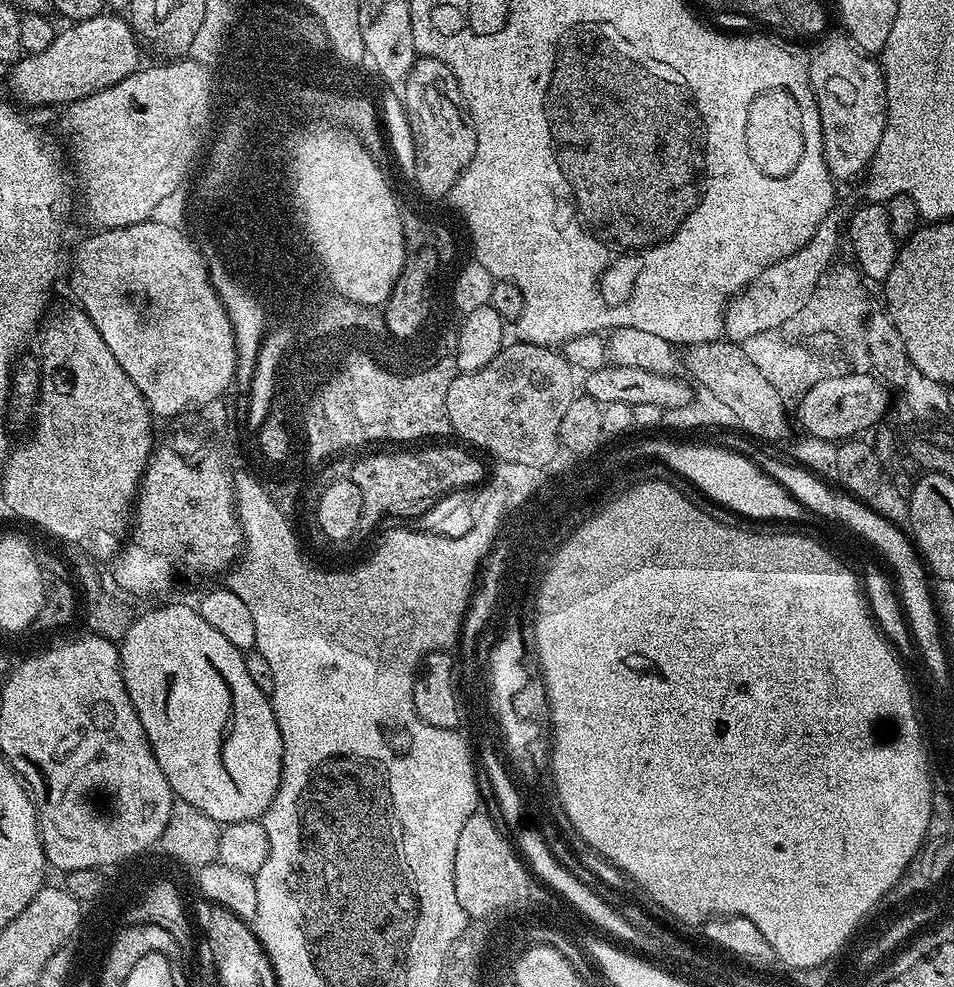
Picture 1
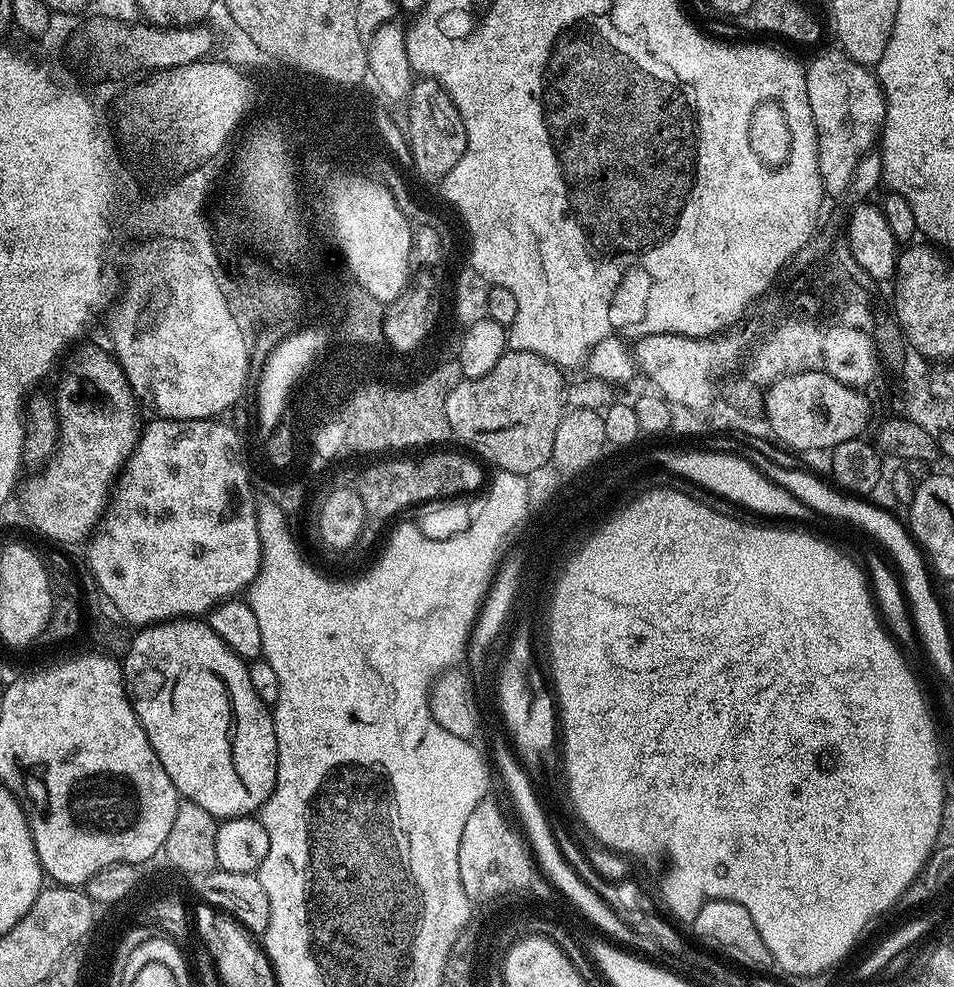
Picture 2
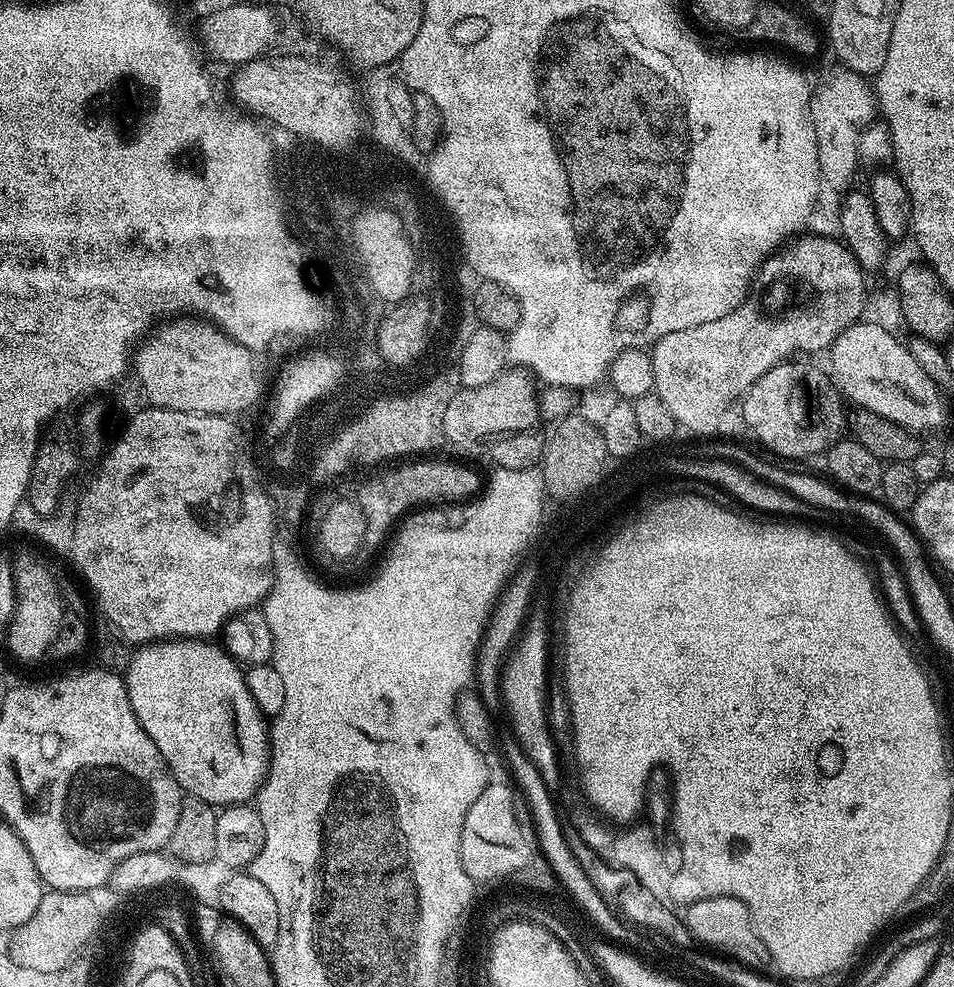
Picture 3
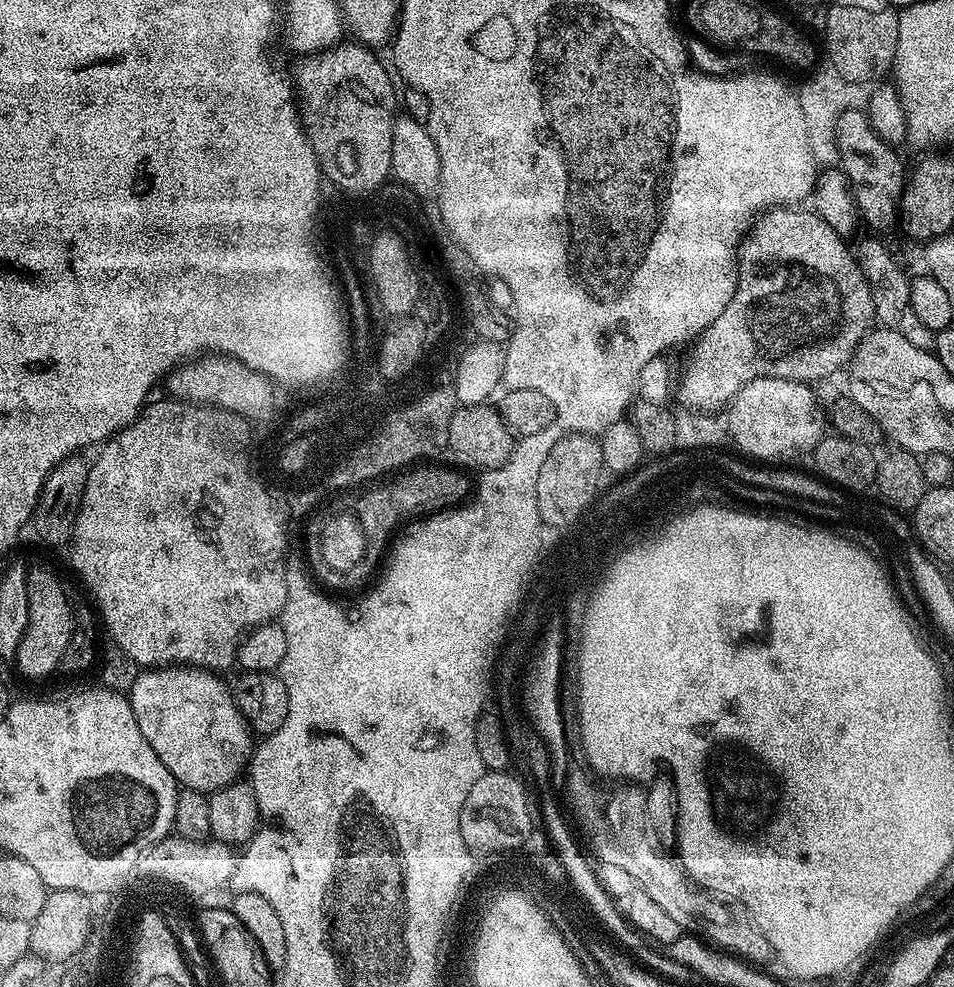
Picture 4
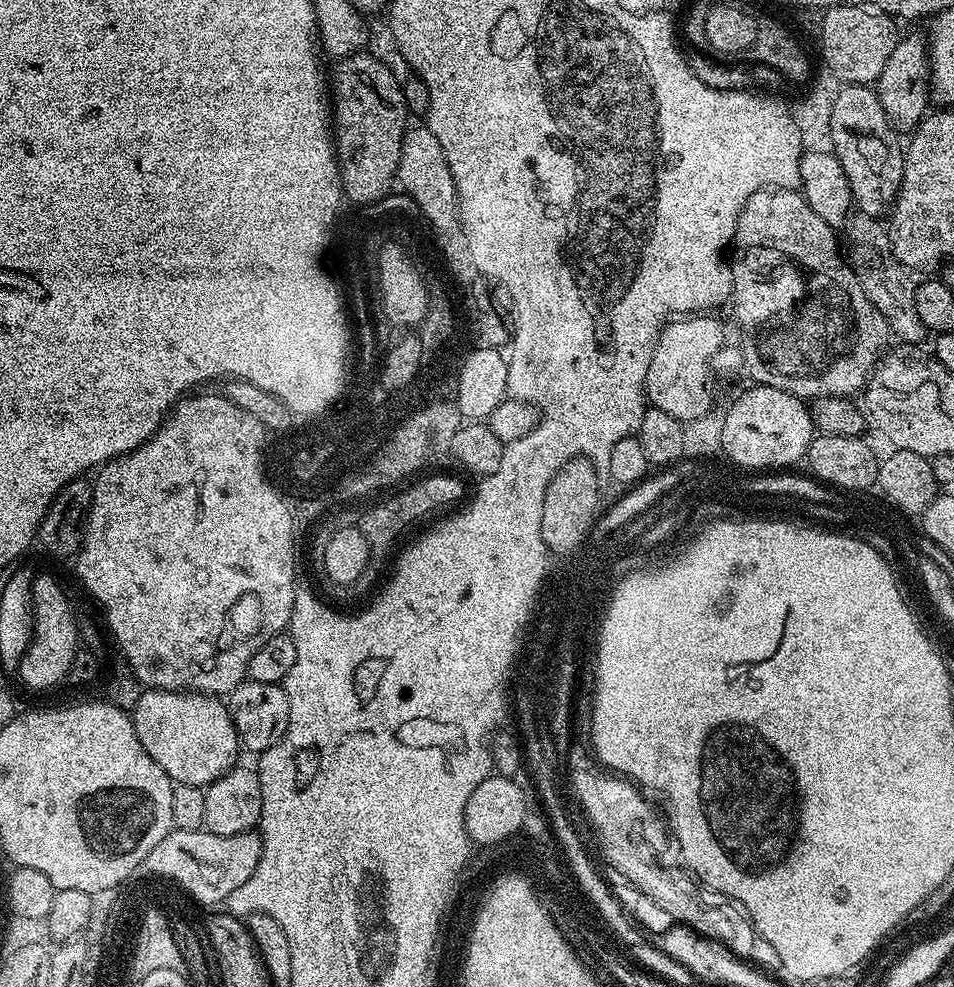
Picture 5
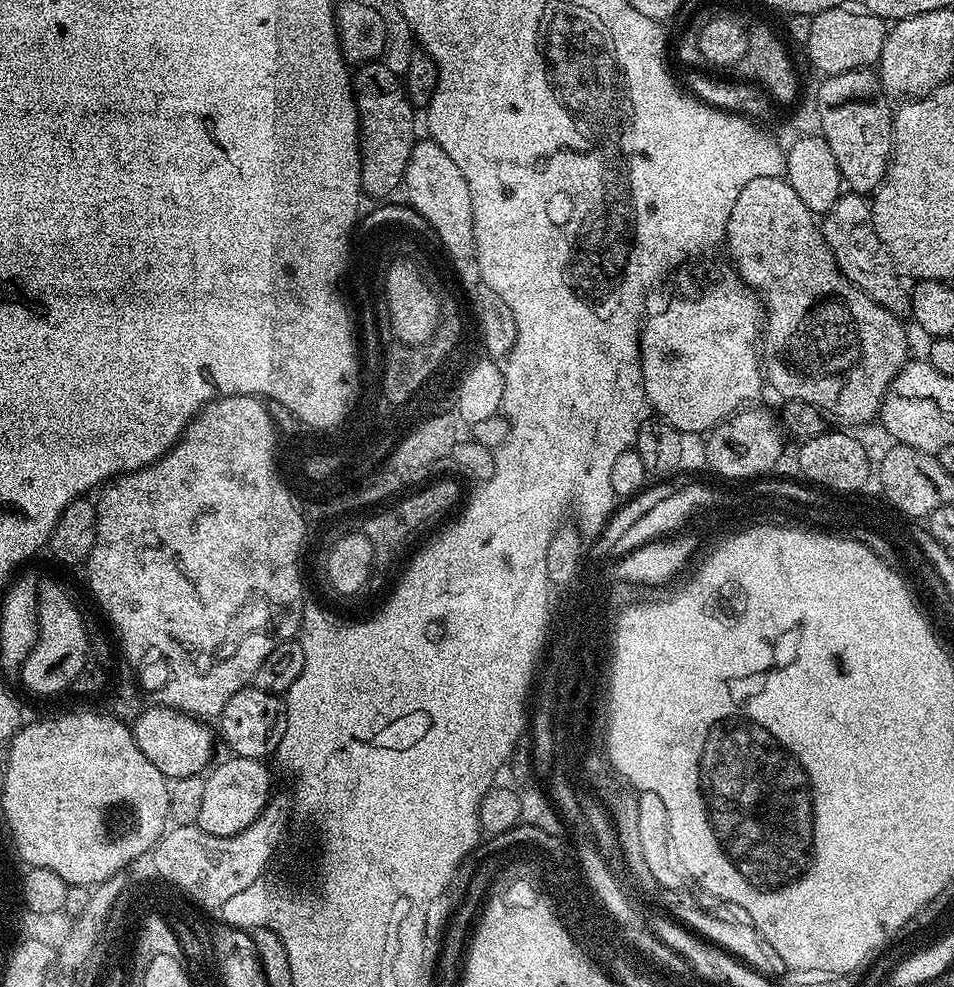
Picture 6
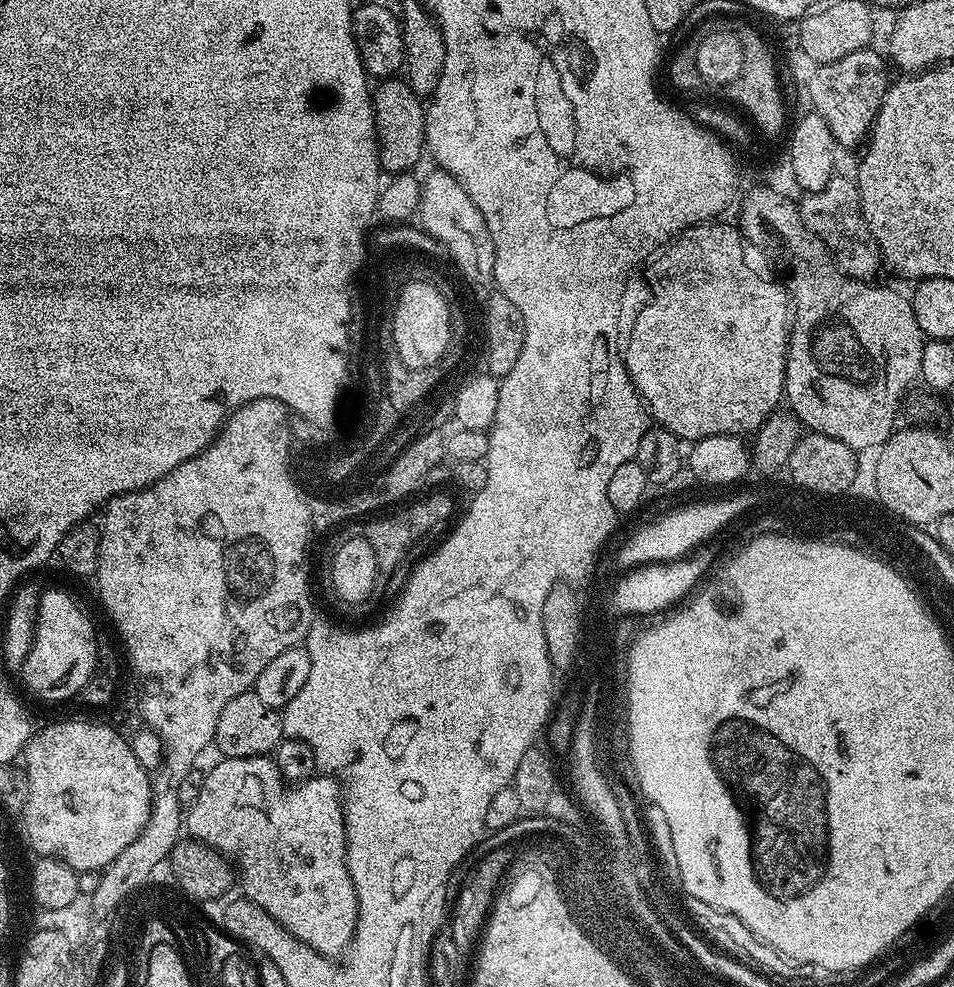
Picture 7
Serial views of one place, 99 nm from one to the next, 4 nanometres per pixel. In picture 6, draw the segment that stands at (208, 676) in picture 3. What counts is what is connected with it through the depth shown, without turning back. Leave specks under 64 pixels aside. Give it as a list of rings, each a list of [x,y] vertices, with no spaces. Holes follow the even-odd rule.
[[[145,707],[131,725],[132,736],[138,742],[138,750],[142,750],[142,754],[146,754],[146,758],[150,758],[150,762],[154,762],[154,766],[158,766],[158,770],[166,778],[201,775],[209,767],[208,759],[212,756],[213,729],[211,732],[204,725],[207,723],[203,719],[180,712],[176,708],[151,707]]]

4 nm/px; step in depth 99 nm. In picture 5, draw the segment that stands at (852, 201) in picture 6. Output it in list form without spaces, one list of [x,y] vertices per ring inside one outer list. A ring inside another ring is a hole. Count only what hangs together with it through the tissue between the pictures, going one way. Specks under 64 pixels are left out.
[[[861,212],[853,213],[845,221],[842,236],[846,238],[846,262],[856,276],[856,280],[863,288],[863,292],[870,298],[874,308],[882,314],[888,324],[889,331],[910,343],[907,345],[918,346],[928,331],[918,315],[917,307],[914,306],[914,294],[917,286],[924,279],[923,273],[911,270],[904,264],[893,258],[892,252],[887,247],[888,236],[883,223],[873,216]]]

